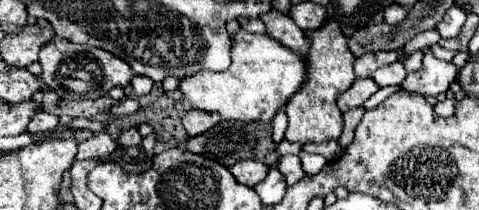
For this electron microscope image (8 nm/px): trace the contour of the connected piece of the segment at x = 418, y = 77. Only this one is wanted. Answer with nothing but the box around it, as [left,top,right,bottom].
[403,48,459,96]

